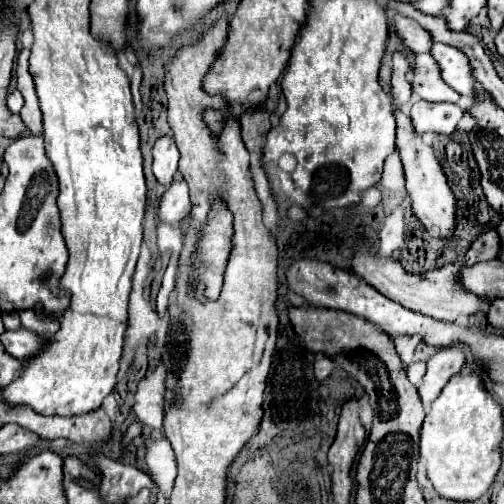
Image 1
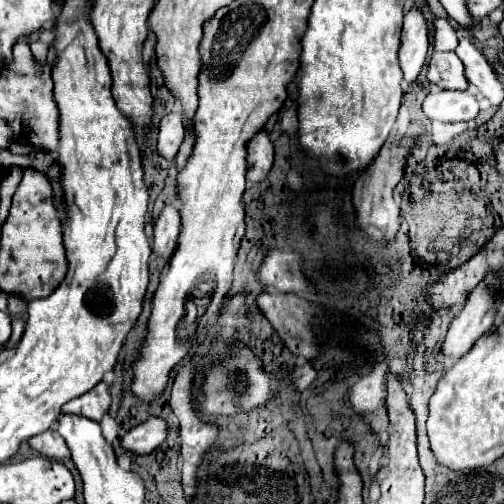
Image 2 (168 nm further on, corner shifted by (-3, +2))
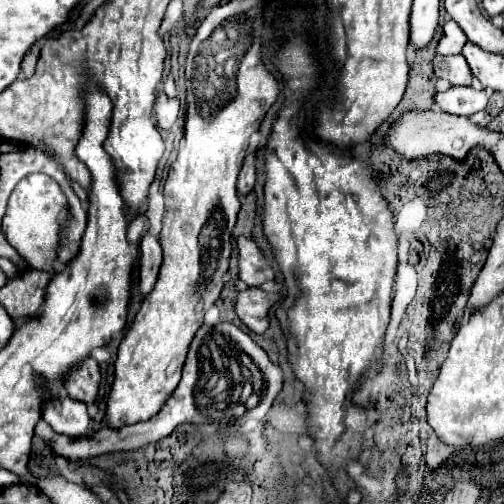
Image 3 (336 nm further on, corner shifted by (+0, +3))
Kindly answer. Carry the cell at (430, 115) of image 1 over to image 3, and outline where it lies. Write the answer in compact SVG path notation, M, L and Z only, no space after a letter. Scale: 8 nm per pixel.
M450 87L444 93L436 93L434 103L438 103L444 113L468 117L482 111L488 101L486 91L476 91L474 87Z

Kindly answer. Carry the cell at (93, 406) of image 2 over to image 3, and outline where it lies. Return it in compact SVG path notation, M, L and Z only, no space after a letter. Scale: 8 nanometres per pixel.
M90 357L80 365L80 369L72 371L64 383L66 393L70 399L82 401L82 403L94 403L98 397L98 385L100 385L100 367Z

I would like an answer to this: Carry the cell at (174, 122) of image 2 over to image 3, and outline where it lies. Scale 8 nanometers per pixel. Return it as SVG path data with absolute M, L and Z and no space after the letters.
M160 91L158 99L154 103L154 113L156 113L158 127L164 129L164 131L170 131L172 125L176 123L176 119L178 119L178 109L180 109L178 99L170 99L170 97L164 95L164 91Z

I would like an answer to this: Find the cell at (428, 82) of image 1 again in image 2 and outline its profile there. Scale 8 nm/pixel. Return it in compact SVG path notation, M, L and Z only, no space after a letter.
M433 52L427 78L447 90L467 90L471 86L465 78L465 66L455 52Z

